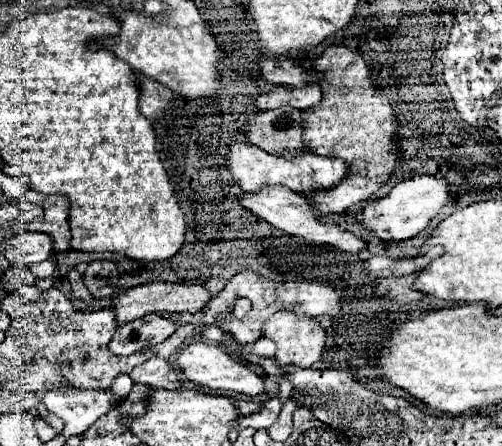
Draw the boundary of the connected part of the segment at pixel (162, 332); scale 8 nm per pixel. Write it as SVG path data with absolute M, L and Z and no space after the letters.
M148 314L134 322L122 324L112 342L108 344L110 352L116 356L130 356L142 348L150 348L154 344L164 342L178 328L178 322L172 318L164 318L160 314Z

